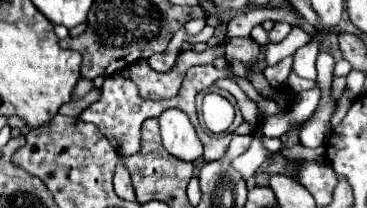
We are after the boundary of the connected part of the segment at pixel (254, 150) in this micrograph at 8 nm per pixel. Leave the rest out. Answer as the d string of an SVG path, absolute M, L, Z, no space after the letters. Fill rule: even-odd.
M252 139L250 149L248 149L246 153L242 153L240 157L236 157L236 159L232 161L232 165L234 165L234 167L242 173L242 177L248 181L248 179L254 177L256 171L264 165L266 155L270 155L270 153L264 149L264 145L260 143L260 139Z

